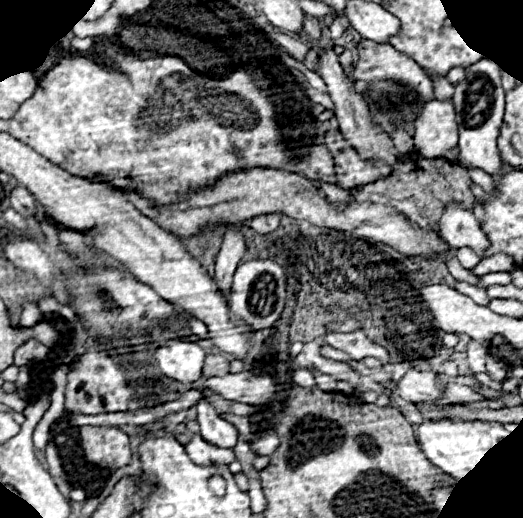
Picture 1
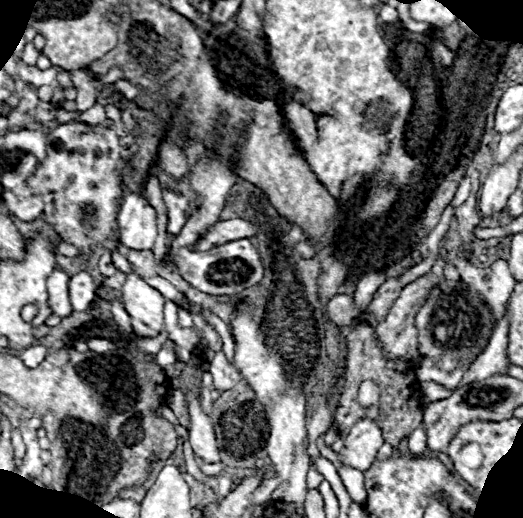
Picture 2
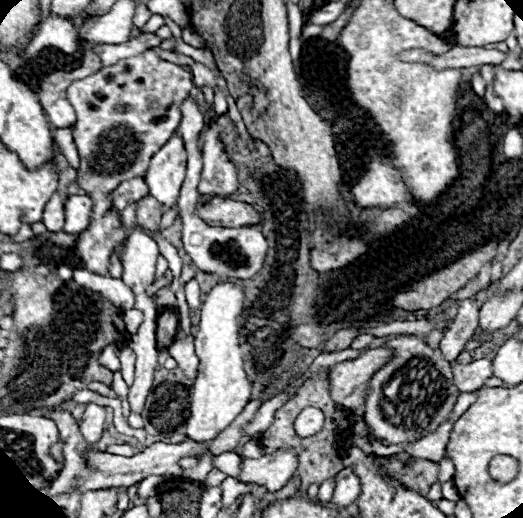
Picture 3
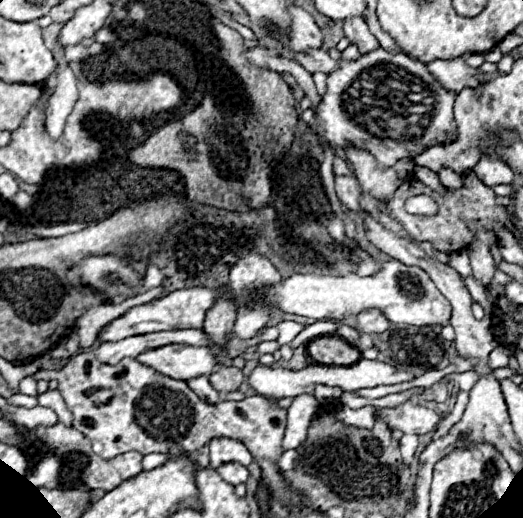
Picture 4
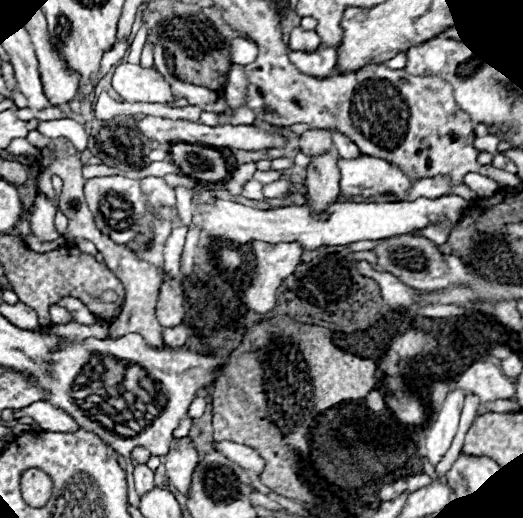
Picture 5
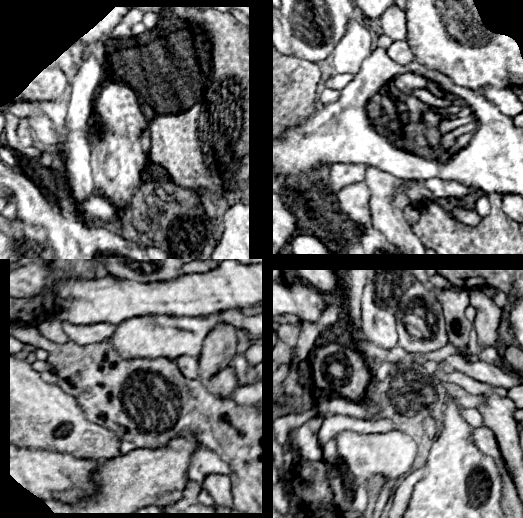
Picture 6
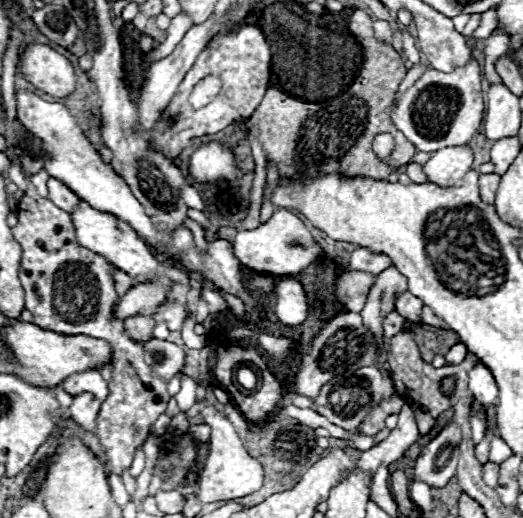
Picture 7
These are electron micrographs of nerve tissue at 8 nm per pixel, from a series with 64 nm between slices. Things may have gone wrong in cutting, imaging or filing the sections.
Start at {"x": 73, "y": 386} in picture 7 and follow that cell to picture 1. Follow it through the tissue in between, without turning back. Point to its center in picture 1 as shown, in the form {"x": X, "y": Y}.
{"x": 218, "y": 432}

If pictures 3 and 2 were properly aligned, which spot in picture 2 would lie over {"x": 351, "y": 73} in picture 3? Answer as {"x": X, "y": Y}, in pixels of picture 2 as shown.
{"x": 277, "y": 49}

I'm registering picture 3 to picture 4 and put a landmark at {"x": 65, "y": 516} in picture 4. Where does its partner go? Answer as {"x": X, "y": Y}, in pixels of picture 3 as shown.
{"x": 9, "y": 46}

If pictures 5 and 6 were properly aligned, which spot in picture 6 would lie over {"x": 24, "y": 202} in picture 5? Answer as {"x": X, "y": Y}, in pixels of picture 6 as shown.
{"x": 506, "y": 331}

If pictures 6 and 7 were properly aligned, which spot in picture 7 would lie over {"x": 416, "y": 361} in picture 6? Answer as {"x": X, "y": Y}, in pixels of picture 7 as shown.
{"x": 316, "y": 422}

